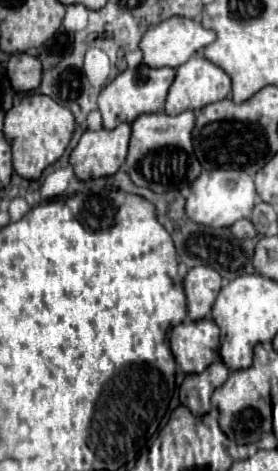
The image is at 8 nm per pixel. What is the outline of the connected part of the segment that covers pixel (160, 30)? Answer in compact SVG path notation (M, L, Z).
M170 17L154 27L150 27L142 41L140 41L140 49L144 55L144 63L148 67L180 67L182 63L186 63L194 53L198 53L200 49L204 49L206 45L210 45L216 39L214 31L204 29L200 23L186 19L186 17Z

